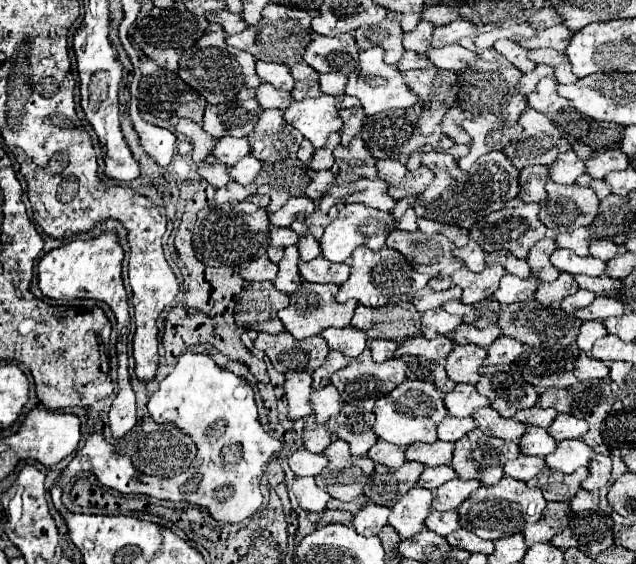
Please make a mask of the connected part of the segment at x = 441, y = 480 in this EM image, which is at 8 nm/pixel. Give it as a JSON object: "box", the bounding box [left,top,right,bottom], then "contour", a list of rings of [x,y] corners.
{"box":[417,466,457,490],"contour":[[[451,466],[425,468],[423,474],[421,474],[419,480],[417,480],[417,486],[427,488],[427,490],[435,490],[435,488],[439,488],[441,484],[445,484],[445,482],[449,482],[449,480],[453,480],[453,478],[457,478],[457,474],[453,472]]]}

